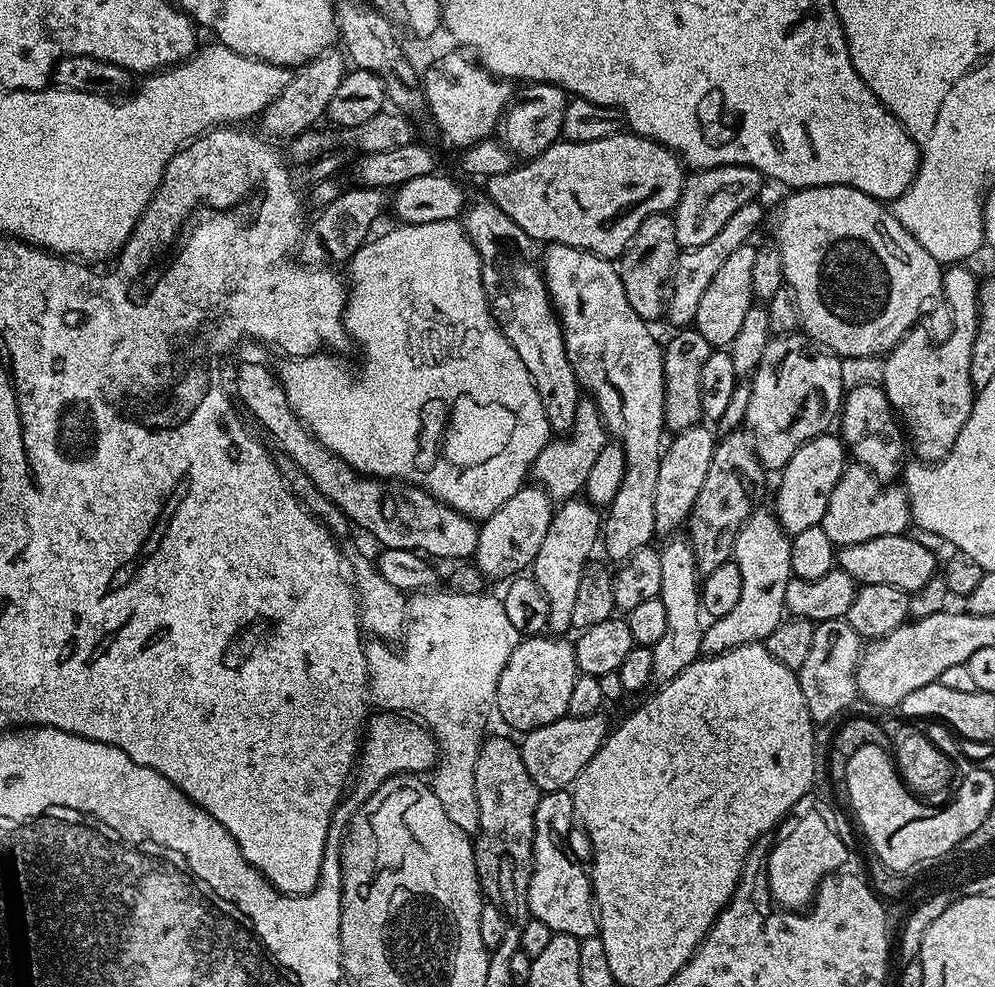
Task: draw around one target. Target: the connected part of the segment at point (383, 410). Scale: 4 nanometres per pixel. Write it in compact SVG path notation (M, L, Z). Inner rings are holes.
M455 219L421 224L397 223L395 227L382 233L377 240L369 239L346 264L350 287L348 307L344 310L344 328L355 343L356 340L360 343L360 352L364 355L364 365L361 366L360 373L351 372L336 354L301 356L283 361L285 364L278 368L280 385L286 390L286 398L305 428L318 438L318 442L322 442L322 446L326 446L326 450L342 458L354 471L363 472L365 476L375 476L377 480L412 484L426 490L462 515L483 522L490 514L494 514L494 510L498 510L498 506L502 506L502 502L506 502L506 498L514 498L517 490L525 487L532 464L550 441L550 429L546 414L542 410L542 398L538 398L538 390L526 366L522 366L514 346L510 346L510 342L500 333L492 319L492 309L482 286L478 250L474 250L463 223Z

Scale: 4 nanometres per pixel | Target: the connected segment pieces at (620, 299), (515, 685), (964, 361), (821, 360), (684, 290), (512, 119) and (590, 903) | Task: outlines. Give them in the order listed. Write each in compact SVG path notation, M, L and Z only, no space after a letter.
M549 244L543 249L544 264L542 260L542 277L544 286L548 290L548 299L552 302L552 307L556 309L556 314L560 318L560 329L564 332L564 345L566 346L566 354L570 358L570 366L574 370L574 374L578 378L581 389L593 400L598 406L600 416L604 421L604 427L607 429L607 435L611 437L615 443L619 444L624 452L624 461L628 463L622 478L622 486L618 486L618 494L614 494L614 502L607 505L607 514L602 520L602 544L604 542L604 552L609 556L609 561L623 562L630 558L630 554L634 554L634 550L639 548L647 548L653 543L656 527L654 526L654 485L658 482L658 466L660 465L661 455L666 447L666 429L664 427L664 349L661 341L656 341L652 337L649 321L643 320L638 314L634 314L634 306L630 306L630 302L626 302L626 290L622 290L622 282L620 281L620 269L611 260L605 260L603 256L587 252L581 248L574 246L562 246L561 244Z
M539 634L521 639L510 655L510 662L506 662L506 670L502 670L502 678L498 678L498 694L496 695L495 711L510 727L519 732L532 731L558 721L567 715L571 691L578 675L576 655L573 643L566 638L550 634Z
M968 266L943 269L943 303L948 303L952 329L941 344L920 344L915 348L905 338L887 353L882 387L888 395L906 433L909 447L916 451L917 461L939 462L950 454L955 439L972 409L974 389L970 380L970 350L978 326L978 279Z
M799 331L790 332L786 336L772 336L771 339L769 339L766 350L762 354L762 362L758 362L755 372L753 372L750 377L750 383L752 386L752 389L750 390L750 406L746 406L746 414L744 418L744 424L751 435L752 445L758 454L760 465L762 465L765 470L772 470L772 468L776 468L775 470L782 470L786 466L786 462L790 462L790 458L794 458L794 450L798 450L806 442L810 442L810 438L827 433L829 429L831 429L828 427L830 427L831 424L833 427L833 425L837 423L840 415L840 406L844 403L846 395L844 368L840 364L843 364L841 357L833 356L831 352L821 348L818 344L812 343L807 336L801 334Z
M751 200L746 202L746 206L741 206L730 219L726 221L726 226L722 226L722 230L718 230L718 234L714 234L714 238L710 238L710 242L706 242L706 246L698 246L697 248L689 248L681 251L676 257L676 267L672 270L672 279L670 281L670 295L666 305L666 320L673 325L673 329L679 330L687 328L693 323L698 314L698 302L702 302L702 294L706 294L706 286L710 286L714 274L718 274L718 269L722 267L722 262L726 262L726 258L730 258L730 254L734 254L734 250L738 250L738 246L749 243L756 232L756 227L766 220L766 212L764 216L764 208L760 202Z
M528 84L508 101L508 107L496 123L495 139L513 157L527 162L542 154L562 136L562 118L570 99L569 93L553 84Z
M534 836L534 866L533 872L531 874L531 880L529 881L529 890L532 892L532 894L529 896L530 915L533 919L538 921L545 922L545 920L548 920L546 926L548 926L548 928L550 928L555 935L560 936L560 934L566 934L568 936L574 937L574 940L581 940L597 933L598 917L595 913L591 877L589 876L587 869L585 867L583 869L581 864L575 859L576 856L572 855L572 852L564 852L564 847L567 845L569 845L569 841L565 841L560 844L560 836Z

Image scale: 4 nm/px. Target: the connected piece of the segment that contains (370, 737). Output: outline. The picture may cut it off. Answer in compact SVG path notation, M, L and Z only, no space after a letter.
M380 710L377 713L377 716L376 713L369 715L368 723L364 725L358 763L354 769L354 786L349 787L342 797L343 804L353 813L391 776L427 773L436 767L438 759L436 740L419 720L396 711Z

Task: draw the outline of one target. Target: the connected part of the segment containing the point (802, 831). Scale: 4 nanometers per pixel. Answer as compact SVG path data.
M816 812L804 815L796 826L772 848L766 862L766 880L779 907L789 911L805 909L815 899L820 885L830 873L843 869L848 848L841 836Z

